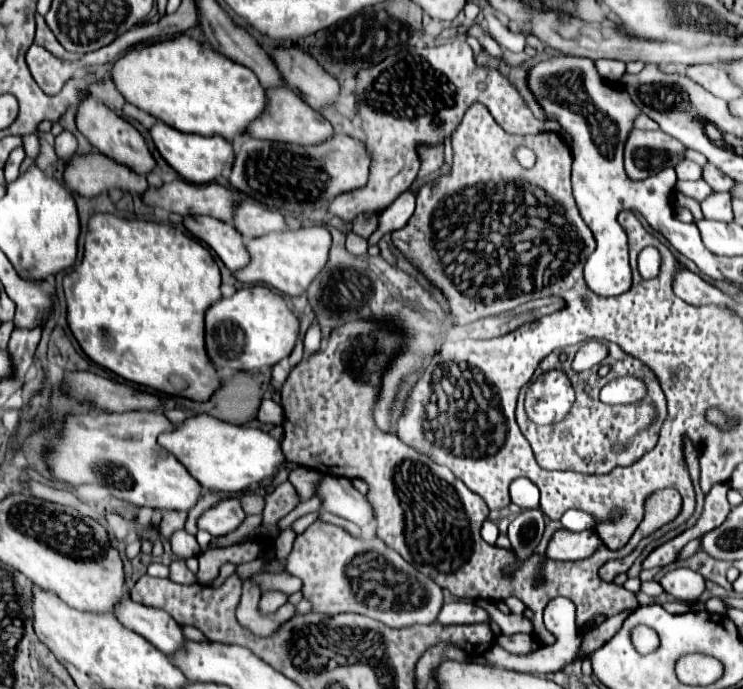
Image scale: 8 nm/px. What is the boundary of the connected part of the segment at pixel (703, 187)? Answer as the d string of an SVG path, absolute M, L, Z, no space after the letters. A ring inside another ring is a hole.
M699 179L699 181L677 181L675 189L697 199L697 201L703 201L707 195L711 195L711 189L703 179Z

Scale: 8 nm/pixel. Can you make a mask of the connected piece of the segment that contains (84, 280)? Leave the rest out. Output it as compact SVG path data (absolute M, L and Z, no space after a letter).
M97 213L89 219L89 231L85 237L85 255L79 267L75 267L73 273L69 273L69 283L65 285L65 297L67 297L67 321L69 327L77 339L77 343L81 345L81 349L85 351L85 355L95 361L101 367L107 367L109 371L113 371L115 375L127 379L127 381L135 381L141 383L145 387L151 387L155 391L167 393L167 395L181 395L187 397L191 401L199 401L205 403L211 399L211 393L215 393L215 389L219 389L219 377L215 367L211 365L211 359L207 357L205 345L203 345L203 313L213 305L213 301L221 299L221 275L219 275L219 267L213 261L211 253L197 241L197 239L189 239L185 233L177 231L171 225L161 225L161 223L151 223L151 221L141 221L141 219L119 219L115 215L109 213Z

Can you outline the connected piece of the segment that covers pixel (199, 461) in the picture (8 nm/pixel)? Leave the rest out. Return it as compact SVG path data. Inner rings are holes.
M211 415L187 417L183 423L175 425L173 431L161 433L159 445L173 453L205 491L237 493L255 487L261 479L277 473L279 465L285 461L279 441L275 441L269 433L253 427L223 423Z

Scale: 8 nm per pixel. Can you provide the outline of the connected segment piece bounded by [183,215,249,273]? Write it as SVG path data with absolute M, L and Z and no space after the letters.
M183 217L185 229L195 235L199 241L207 243L219 259L225 263L225 267L235 273L241 267L249 263L249 255L243 243L243 237L237 233L237 229L229 223L223 223L219 219L211 217Z

